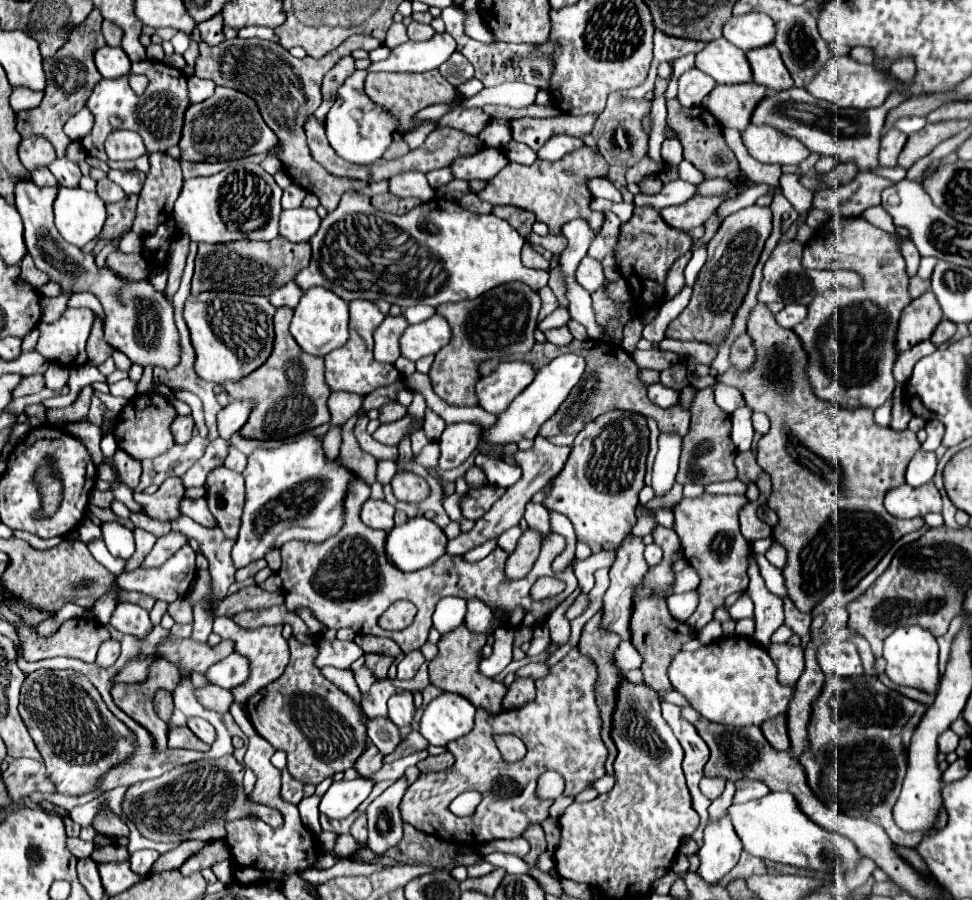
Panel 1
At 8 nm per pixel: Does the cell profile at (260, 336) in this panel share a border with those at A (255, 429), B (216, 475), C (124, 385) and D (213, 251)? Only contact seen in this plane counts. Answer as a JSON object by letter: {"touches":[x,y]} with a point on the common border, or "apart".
{"A":{"touches":[265,359]},"B":"apart","C":"apart","D":{"touches":[230,291]}}

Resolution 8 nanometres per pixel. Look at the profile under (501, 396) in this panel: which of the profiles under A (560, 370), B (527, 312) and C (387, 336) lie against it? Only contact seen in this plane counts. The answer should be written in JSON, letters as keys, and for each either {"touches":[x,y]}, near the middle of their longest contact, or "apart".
{"A":{"touches":[518,394]},"B":{"touches":[475,391]},"C":"apart"}

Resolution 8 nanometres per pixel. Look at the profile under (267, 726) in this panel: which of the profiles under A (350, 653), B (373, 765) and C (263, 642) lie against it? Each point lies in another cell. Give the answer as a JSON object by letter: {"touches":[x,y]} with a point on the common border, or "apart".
{"A":{"touches":[316,656]},"B":{"touches":[359,757]},"C":{"touches":[276,678]}}

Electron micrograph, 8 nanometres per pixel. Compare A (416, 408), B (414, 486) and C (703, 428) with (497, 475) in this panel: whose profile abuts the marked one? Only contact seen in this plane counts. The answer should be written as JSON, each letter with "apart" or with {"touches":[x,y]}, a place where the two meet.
{"A":"apart","B":"apart","C":"apart"}

